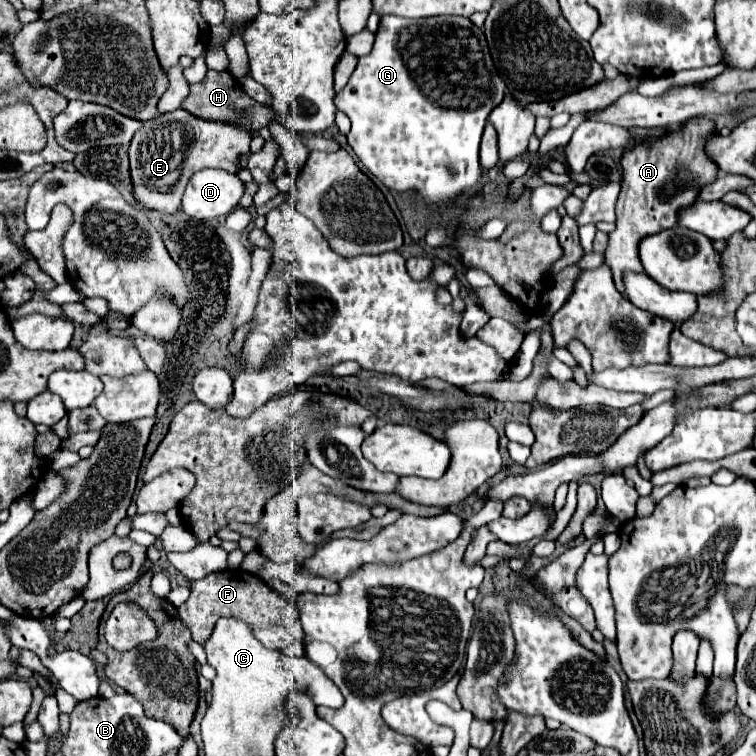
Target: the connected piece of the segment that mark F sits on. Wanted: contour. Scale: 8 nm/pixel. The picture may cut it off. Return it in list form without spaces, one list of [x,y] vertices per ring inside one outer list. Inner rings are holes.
[[[217,571],[211,573],[199,581],[191,581],[191,597],[183,603],[183,623],[189,627],[193,639],[197,643],[203,643],[219,617],[237,617],[251,625],[255,631],[255,637],[269,649],[283,651],[293,643],[293,637],[289,633],[289,627],[299,619],[299,609],[289,605],[285,597],[277,595],[273,589],[269,589],[259,577],[247,571]]]

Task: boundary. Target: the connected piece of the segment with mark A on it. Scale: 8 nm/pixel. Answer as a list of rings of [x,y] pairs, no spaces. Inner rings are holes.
[[[695,117],[661,137],[647,137],[649,145],[633,145],[623,151],[619,159],[623,181],[617,201],[617,227],[609,233],[609,245],[605,251],[605,263],[613,271],[615,285],[621,293],[625,271],[643,273],[637,251],[639,241],[647,235],[675,227],[679,209],[691,205],[699,197],[699,191],[717,179],[717,163],[705,153],[705,141],[709,141],[713,133],[713,121]]]

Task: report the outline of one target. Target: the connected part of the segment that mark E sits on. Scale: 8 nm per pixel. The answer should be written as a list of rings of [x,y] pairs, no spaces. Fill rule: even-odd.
[[[175,109],[161,113],[133,135],[129,145],[133,197],[145,209],[157,209],[163,213],[175,213],[181,207],[183,191],[193,173],[213,167],[227,173],[239,171],[241,155],[249,153],[251,133],[237,125],[203,121],[187,113],[185,109]]]

